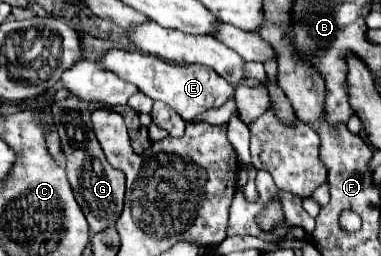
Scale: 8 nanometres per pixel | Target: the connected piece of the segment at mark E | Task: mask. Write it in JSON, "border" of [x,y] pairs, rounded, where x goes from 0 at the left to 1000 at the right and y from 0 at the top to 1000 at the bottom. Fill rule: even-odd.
{"border":[[[312,191],[281,199],[265,246],[318,309],[360,332],[402,395],[428,395],[444,418],[454,418],[486,473],[554,418],[580,418],[596,387],[612,379],[612,340],[596,332],[585,301],[575,301],[559,270],[543,270],[538,254],[454,254],[402,215],[381,215],[365,199],[339,207]]]}

